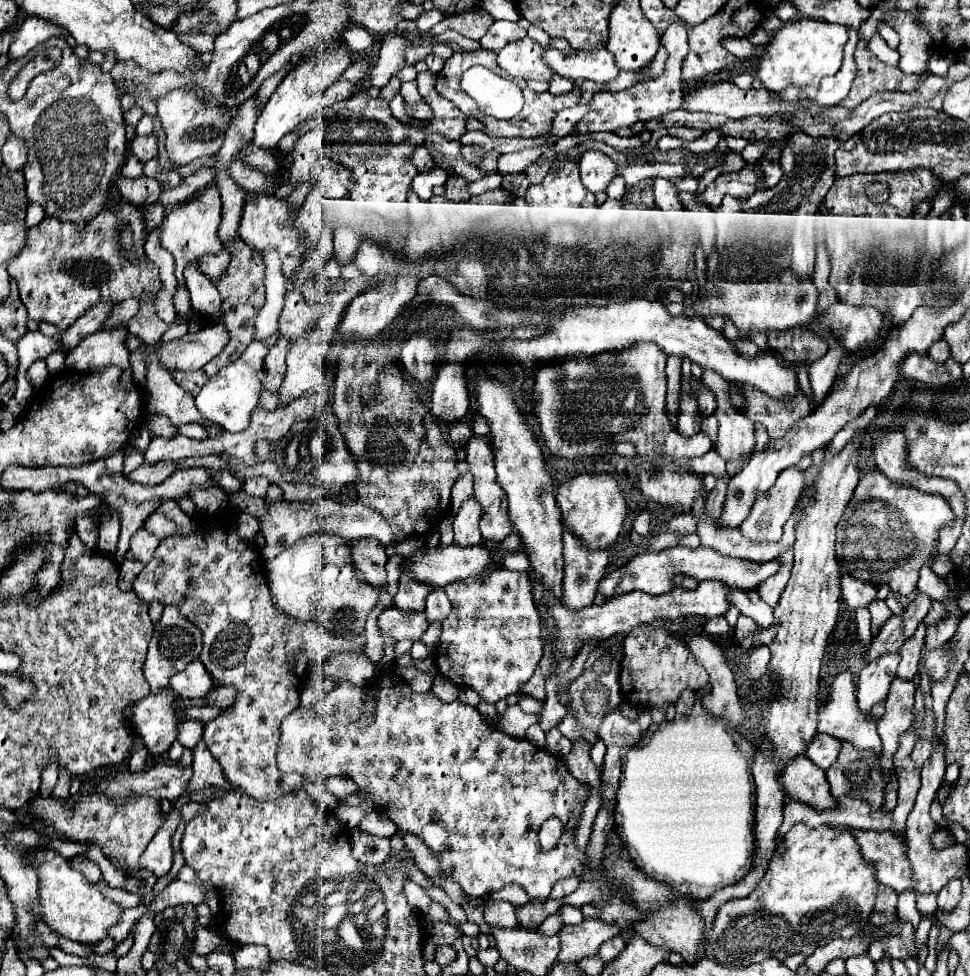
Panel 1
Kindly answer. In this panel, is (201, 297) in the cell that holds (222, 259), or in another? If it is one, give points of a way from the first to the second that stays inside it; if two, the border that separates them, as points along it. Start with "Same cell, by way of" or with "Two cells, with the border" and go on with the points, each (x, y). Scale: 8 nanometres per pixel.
Two cells, with the border (198, 260), (197, 263), (199, 269), (202, 270), (202, 272), (206, 274), (207, 277), (210, 277), (213, 281)

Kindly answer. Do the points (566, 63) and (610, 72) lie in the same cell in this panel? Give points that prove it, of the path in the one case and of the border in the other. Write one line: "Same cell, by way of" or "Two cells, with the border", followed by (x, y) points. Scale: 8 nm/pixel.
Same cell, by way of (588, 66)

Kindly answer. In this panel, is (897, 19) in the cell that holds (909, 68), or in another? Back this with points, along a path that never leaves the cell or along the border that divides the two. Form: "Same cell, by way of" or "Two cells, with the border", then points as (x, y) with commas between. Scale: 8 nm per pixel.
Same cell, by way of (910, 60)

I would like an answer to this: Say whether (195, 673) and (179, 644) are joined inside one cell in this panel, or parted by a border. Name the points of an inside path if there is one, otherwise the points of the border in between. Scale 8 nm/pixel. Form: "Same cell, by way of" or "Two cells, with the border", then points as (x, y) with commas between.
Two cells, with the border (169, 687), (170, 678), (174, 677), (174, 674), (177, 674), (178, 672), (183, 672), (186, 669), (186, 666), (190, 665), (190, 662), (202, 658)

